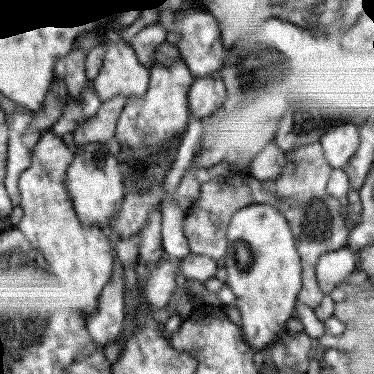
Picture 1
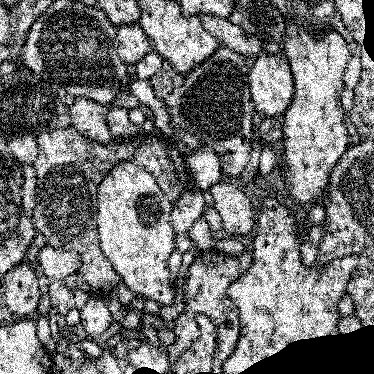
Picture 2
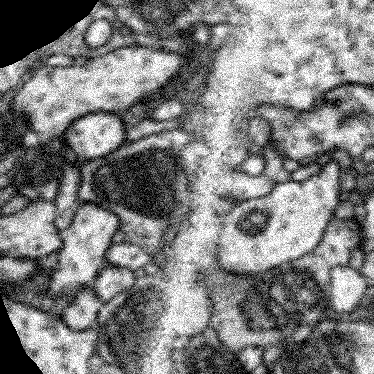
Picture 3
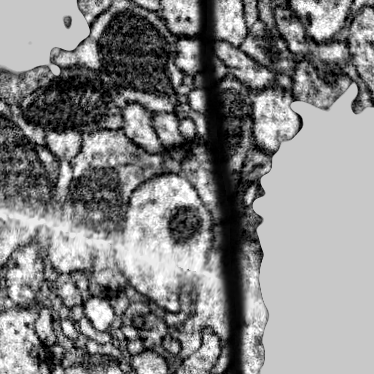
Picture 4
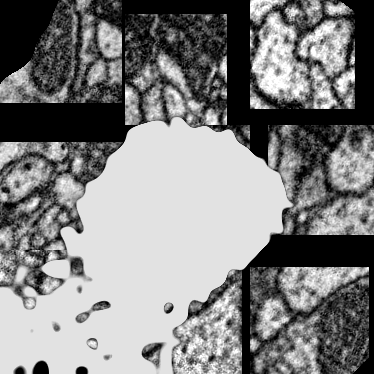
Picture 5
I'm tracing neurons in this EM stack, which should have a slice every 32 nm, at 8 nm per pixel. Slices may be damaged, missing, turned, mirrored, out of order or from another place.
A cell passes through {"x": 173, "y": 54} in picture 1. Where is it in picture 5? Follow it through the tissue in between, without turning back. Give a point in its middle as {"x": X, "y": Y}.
{"x": 292, "y": 11}

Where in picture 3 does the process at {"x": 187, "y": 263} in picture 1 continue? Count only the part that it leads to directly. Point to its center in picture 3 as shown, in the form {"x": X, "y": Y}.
{"x": 236, "y": 186}

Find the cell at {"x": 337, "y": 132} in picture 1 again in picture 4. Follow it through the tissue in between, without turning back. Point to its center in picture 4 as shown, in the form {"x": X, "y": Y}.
{"x": 63, "y": 144}

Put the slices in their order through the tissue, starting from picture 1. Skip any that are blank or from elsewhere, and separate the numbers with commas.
1, 5, 4, 2, 3

